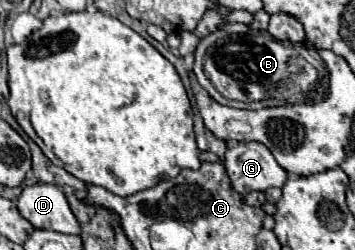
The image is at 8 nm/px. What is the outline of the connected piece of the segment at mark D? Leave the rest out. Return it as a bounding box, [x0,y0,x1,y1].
[18,184,80,234]

